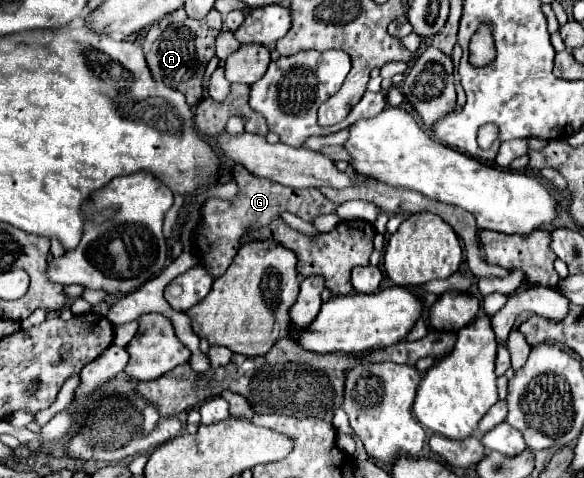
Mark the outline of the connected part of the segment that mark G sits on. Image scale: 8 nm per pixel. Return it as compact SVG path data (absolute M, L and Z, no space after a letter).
M238 165L234 167L234 182L238 184L238 194L234 198L230 198L230 200L208 198L204 202L202 224L198 226L198 232L196 232L198 234L198 246L196 246L198 256L214 278L222 276L226 272L226 268L230 266L232 258L236 256L240 238L252 228L270 224L274 218L278 218L280 212L284 212L284 210L292 212L308 222L312 222L318 214L336 212L336 204L330 202L328 198L324 198L318 188L304 188L304 190L288 188L288 186L276 184L272 180L252 176L244 168L238 168Z

